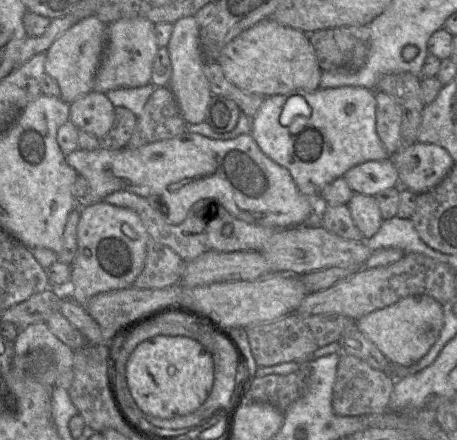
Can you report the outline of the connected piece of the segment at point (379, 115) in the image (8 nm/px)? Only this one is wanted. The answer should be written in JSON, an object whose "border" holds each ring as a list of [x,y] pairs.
{"border":[[[374,90],[376,100],[376,131],[389,154],[401,147],[402,111],[389,94]]]}

